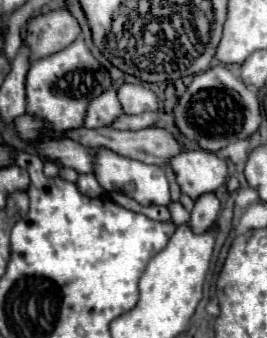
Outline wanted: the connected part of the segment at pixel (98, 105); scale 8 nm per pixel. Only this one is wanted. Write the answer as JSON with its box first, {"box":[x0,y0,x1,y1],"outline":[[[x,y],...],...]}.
{"box":[84,90,122,128],"outline":[[[106,90],[96,100],[92,100],[92,104],[88,104],[86,118],[84,118],[84,126],[86,128],[108,126],[120,114],[122,114],[122,110],[120,110],[120,102],[116,98],[116,90]]]}

